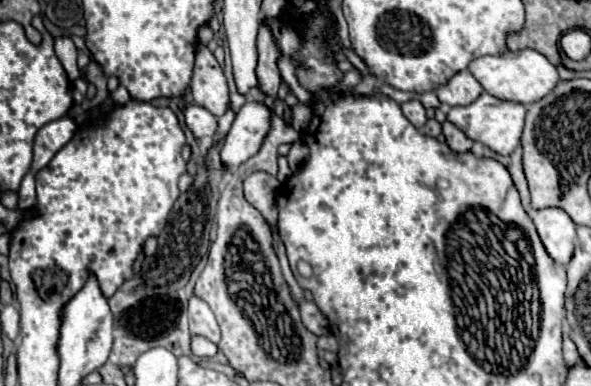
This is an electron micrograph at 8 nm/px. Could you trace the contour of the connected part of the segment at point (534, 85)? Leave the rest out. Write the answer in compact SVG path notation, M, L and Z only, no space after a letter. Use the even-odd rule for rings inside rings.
M531 48L515 50L515 52L507 50L501 56L475 58L475 60L469 62L467 70L495 98L509 100L509 102L521 102L521 104L529 104L529 102L539 100L541 96L549 94L555 88L557 80L559 80L557 68L543 54L539 54L537 50L531 50Z

